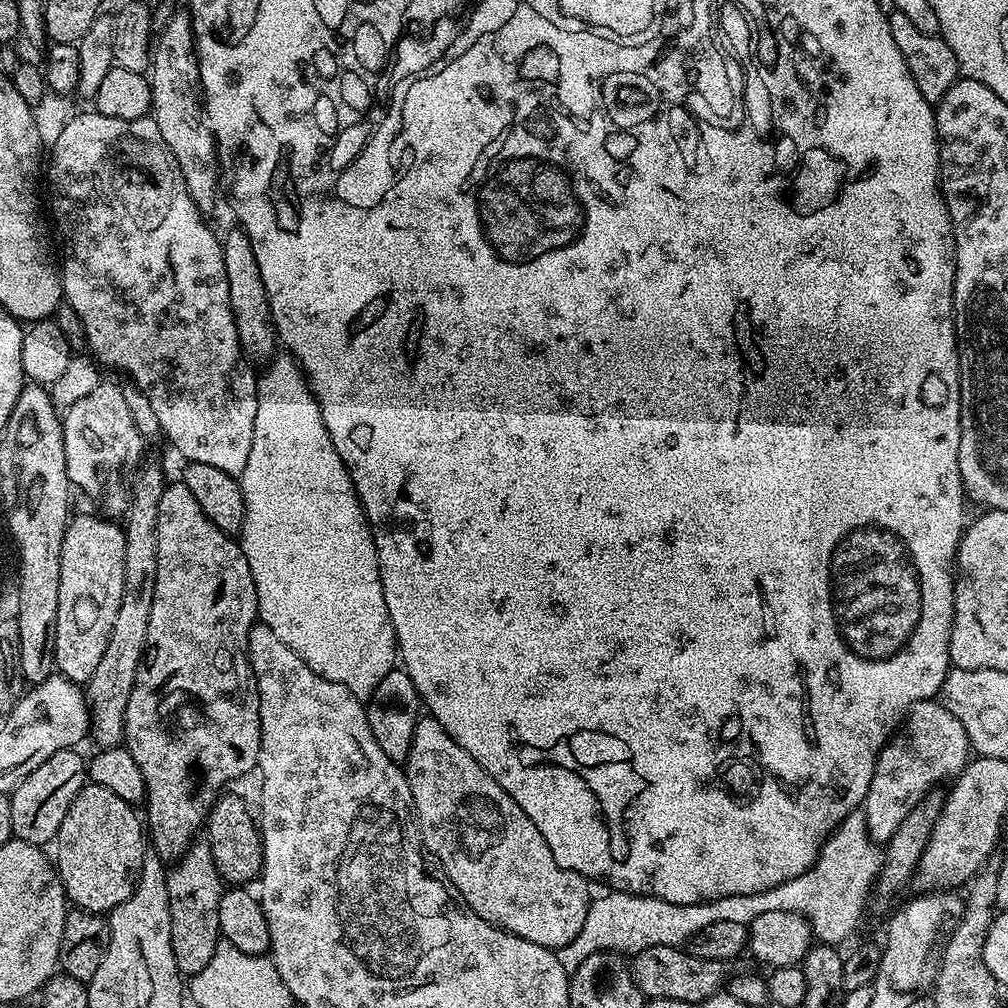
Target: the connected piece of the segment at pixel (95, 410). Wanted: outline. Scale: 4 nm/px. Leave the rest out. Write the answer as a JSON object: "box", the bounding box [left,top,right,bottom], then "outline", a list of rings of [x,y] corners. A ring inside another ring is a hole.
{"box":[62,382,146,517],"outline":[[[102,382],[91,394],[86,394],[86,398],[81,398],[80,401],[74,402],[74,406],[67,408],[63,413],[62,423],[69,485],[73,489],[81,488],[90,499],[97,500],[105,517],[123,517],[130,503],[130,481],[133,479],[134,470],[139,469],[142,463],[140,455],[146,447],[144,437],[138,434],[138,426],[134,426],[130,406],[126,406],[123,387],[119,383],[116,385]]]}

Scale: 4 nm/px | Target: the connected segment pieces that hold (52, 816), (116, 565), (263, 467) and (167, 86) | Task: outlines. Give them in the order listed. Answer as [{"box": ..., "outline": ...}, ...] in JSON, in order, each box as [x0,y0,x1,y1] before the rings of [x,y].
[{"box":[10,748,86,846],"outline":[[[76,748],[58,750],[58,754],[50,754],[38,770],[34,770],[10,793],[10,822],[15,839],[25,840],[31,844],[48,846],[53,843],[62,826],[62,818],[66,818],[66,810],[70,810],[70,802],[86,783],[86,760],[79,756]]]},{"box":[54,518,126,685],"outline":[[[108,518],[73,519],[64,531],[62,566],[58,578],[58,622],[54,668],[75,684],[87,685],[98,667],[118,606],[122,606],[122,582],[126,574],[126,538],[119,523]]]},{"box":[238,354,398,698],"outline":[[[280,354],[268,361],[256,382],[256,401],[258,410],[254,414],[254,438],[250,442],[250,458],[246,458],[246,470],[242,470],[238,477],[244,503],[244,521],[238,534],[238,543],[242,554],[246,554],[246,562],[250,562],[250,574],[254,578],[254,590],[258,594],[259,623],[270,626],[274,634],[278,634],[278,638],[282,638],[282,642],[290,646],[290,650],[294,650],[294,654],[298,654],[298,658],[302,658],[302,662],[310,666],[310,670],[314,670],[314,674],[318,674],[323,680],[346,686],[350,694],[367,698],[374,694],[374,686],[378,686],[378,682],[382,682],[382,678],[386,678],[386,674],[390,674],[398,664],[396,635],[390,622],[390,614],[386,610],[386,598],[382,594],[382,578],[372,528],[368,525],[364,508],[354,490],[348,467],[344,465],[342,458],[338,458],[334,442],[330,442],[326,422],[322,422],[322,410],[308,384],[308,378],[291,355]]]},{"box":[150,11,220,214],"outline":[[[173,11],[166,26],[159,29],[154,40],[154,51],[150,61],[150,83],[152,85],[150,115],[156,121],[158,130],[162,130],[162,138],[168,149],[174,154],[174,158],[182,170],[182,176],[186,178],[190,196],[194,198],[201,213],[208,214],[208,211],[216,204],[216,188],[218,192],[220,169],[216,159],[216,139],[212,136],[212,131],[204,114],[200,90],[200,67],[196,61],[196,38],[192,34],[192,18],[187,11]]]}]

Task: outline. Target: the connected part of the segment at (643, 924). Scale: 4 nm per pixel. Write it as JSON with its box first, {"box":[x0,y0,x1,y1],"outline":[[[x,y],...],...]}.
{"box":[558,810,881,974],"outline":[[[857,810],[851,812],[828,837],[827,842],[822,846],[820,857],[813,862],[810,870],[798,874],[796,878],[790,878],[788,882],[782,882],[778,886],[756,894],[734,894],[717,900],[704,900],[701,904],[675,904],[657,896],[636,896],[632,892],[605,891],[605,896],[600,896],[597,900],[595,897],[589,903],[586,922],[582,922],[582,930],[573,940],[566,942],[566,946],[558,949],[558,955],[562,966],[570,974],[578,970],[578,966],[582,966],[582,962],[586,962],[590,954],[599,952],[635,954],[650,946],[684,946],[687,945],[689,938],[698,934],[698,930],[702,930],[702,926],[711,926],[713,922],[742,922],[749,925],[754,922],[754,918],[759,918],[762,914],[770,914],[770,910],[786,910],[806,918],[812,926],[813,937],[819,943],[840,946],[843,940],[851,938],[852,931],[860,924],[864,902],[870,898],[881,863],[881,849],[868,832],[863,811]]]}

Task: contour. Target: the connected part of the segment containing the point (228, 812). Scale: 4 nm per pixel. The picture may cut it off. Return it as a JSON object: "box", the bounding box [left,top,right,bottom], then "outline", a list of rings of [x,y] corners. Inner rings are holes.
{"box":[206,790,264,886],"outline":[[[232,790],[216,797],[208,810],[206,843],[212,847],[216,868],[221,877],[232,886],[248,886],[261,875],[264,867],[264,842],[257,821],[248,813],[248,804]]]}

